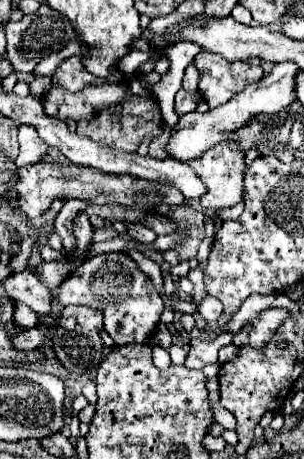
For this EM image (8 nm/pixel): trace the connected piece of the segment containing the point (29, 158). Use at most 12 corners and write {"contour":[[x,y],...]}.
{"contour":[[22,125],[18,131],[20,155],[16,165],[38,163],[48,145],[36,129]]}

